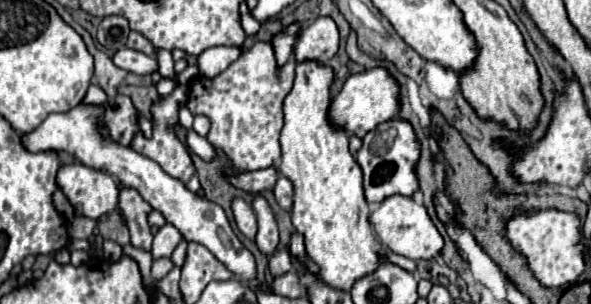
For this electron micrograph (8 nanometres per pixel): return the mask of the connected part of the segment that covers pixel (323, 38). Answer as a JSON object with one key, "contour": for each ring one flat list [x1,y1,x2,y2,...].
{"contour":[[318,17,300,31,294,47,296,61,316,59,320,63,328,63,336,55,338,45,340,45,340,33,334,19]]}

